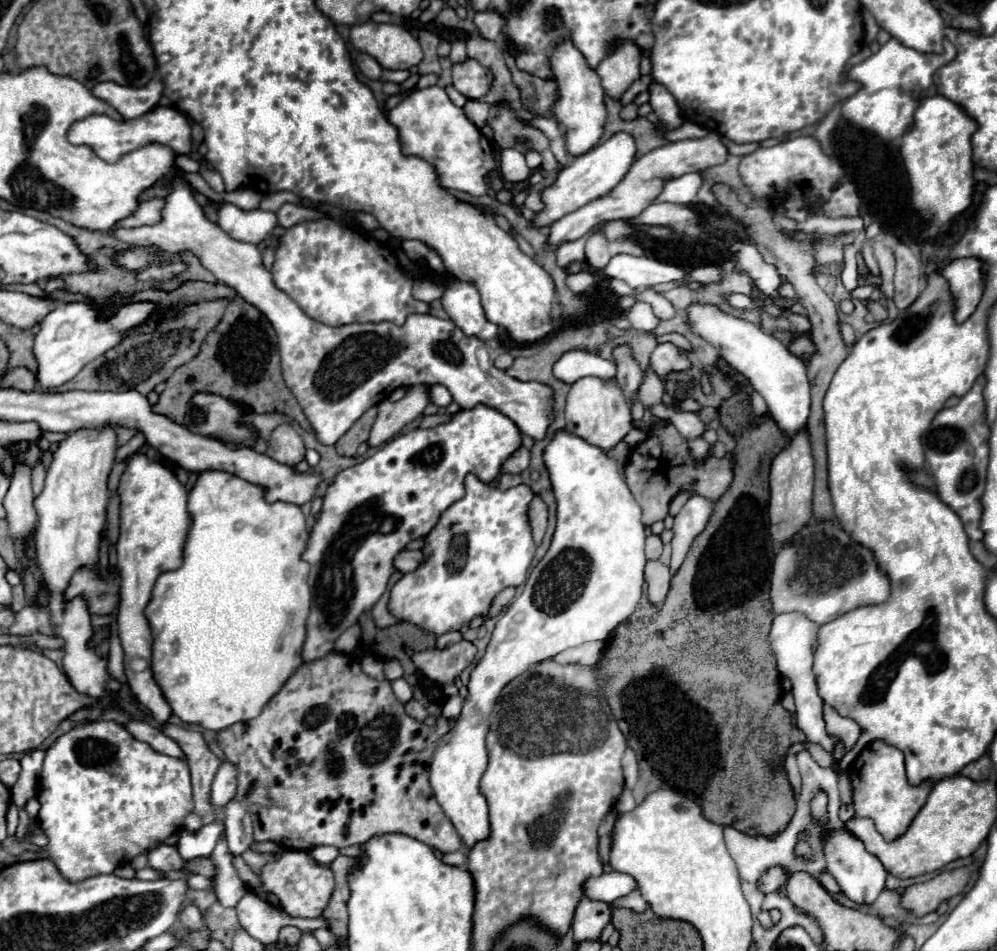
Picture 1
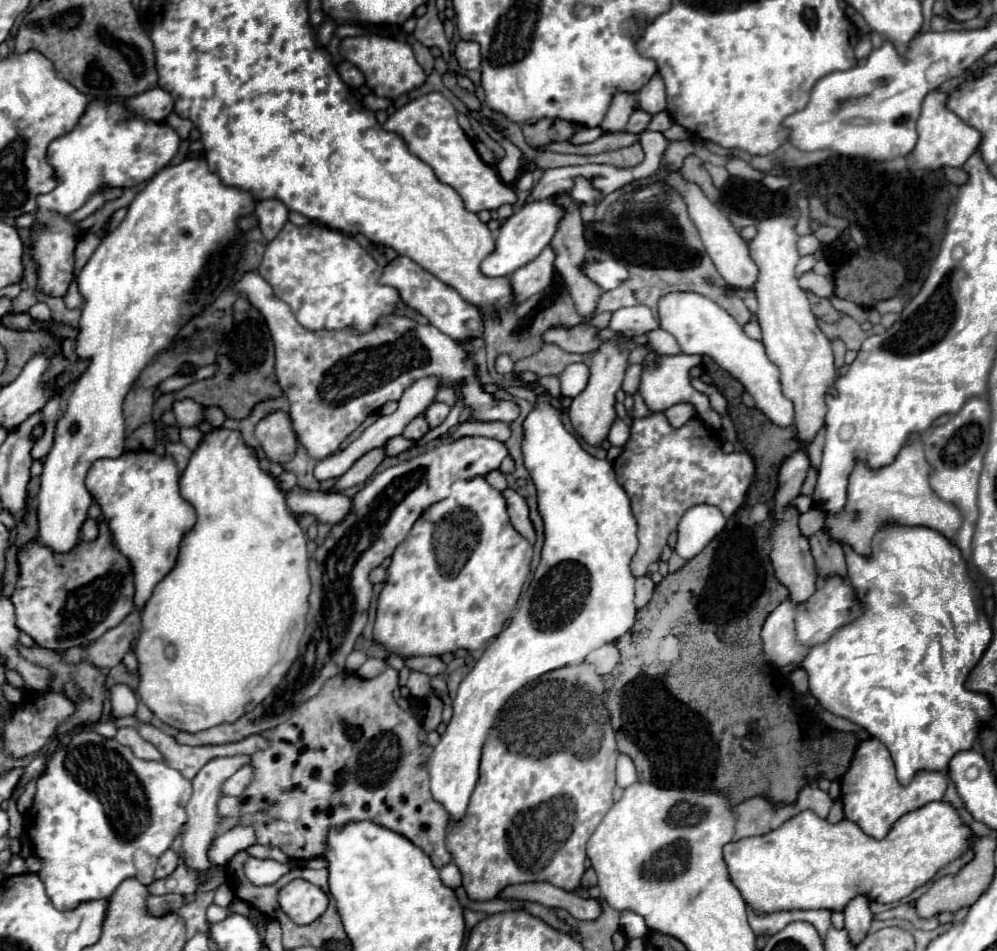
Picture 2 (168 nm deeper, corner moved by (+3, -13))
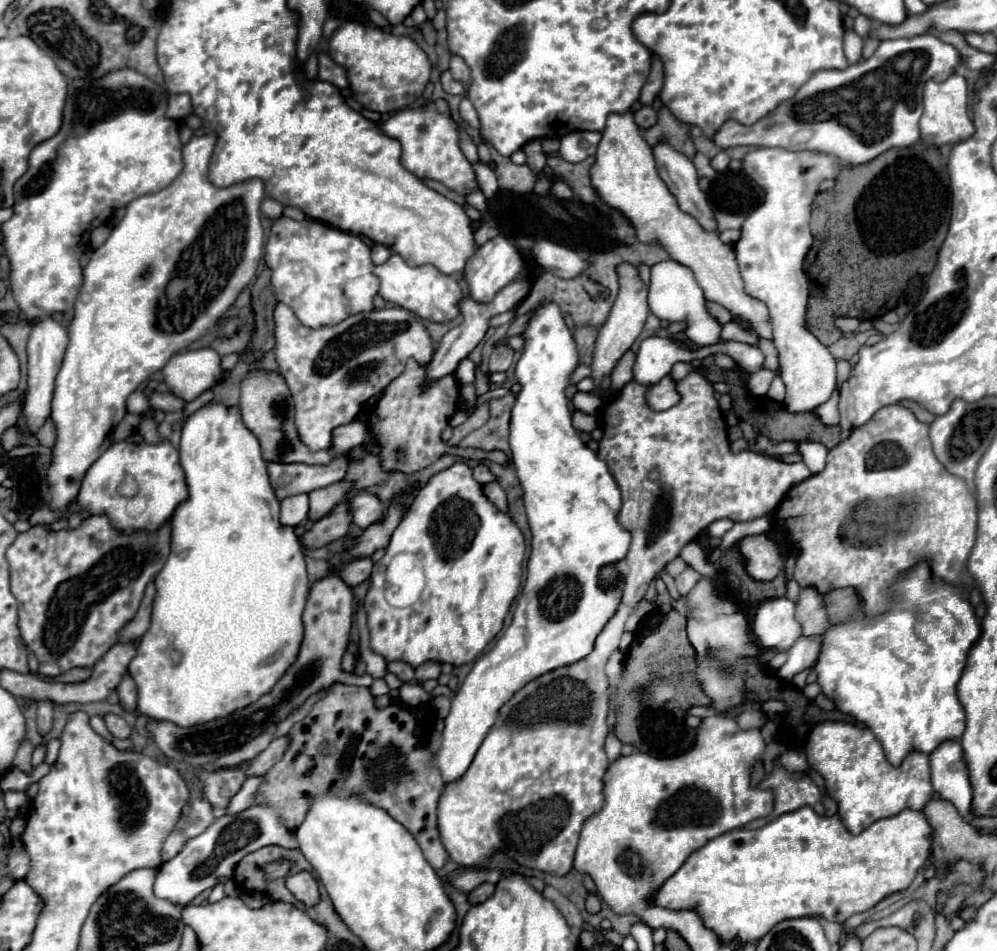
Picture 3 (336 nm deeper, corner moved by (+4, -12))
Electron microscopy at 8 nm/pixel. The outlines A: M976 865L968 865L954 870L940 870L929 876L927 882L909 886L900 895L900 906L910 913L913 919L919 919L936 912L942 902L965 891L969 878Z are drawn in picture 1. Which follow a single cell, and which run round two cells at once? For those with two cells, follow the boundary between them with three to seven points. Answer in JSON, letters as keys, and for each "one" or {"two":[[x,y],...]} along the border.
{"A":"one"}

